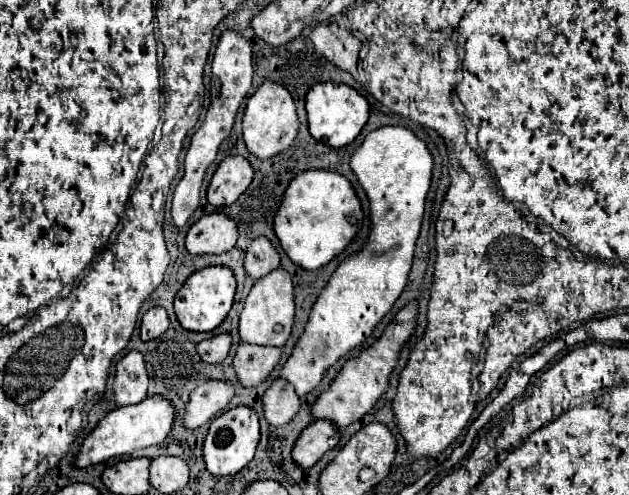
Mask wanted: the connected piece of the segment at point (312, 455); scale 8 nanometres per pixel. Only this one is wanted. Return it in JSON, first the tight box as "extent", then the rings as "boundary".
{"extent":[292,419,340,467],"boundary":[[[316,419],[310,423],[294,445],[292,457],[300,467],[312,467],[324,453],[334,449],[340,441],[340,429],[332,427],[328,419]]]}

